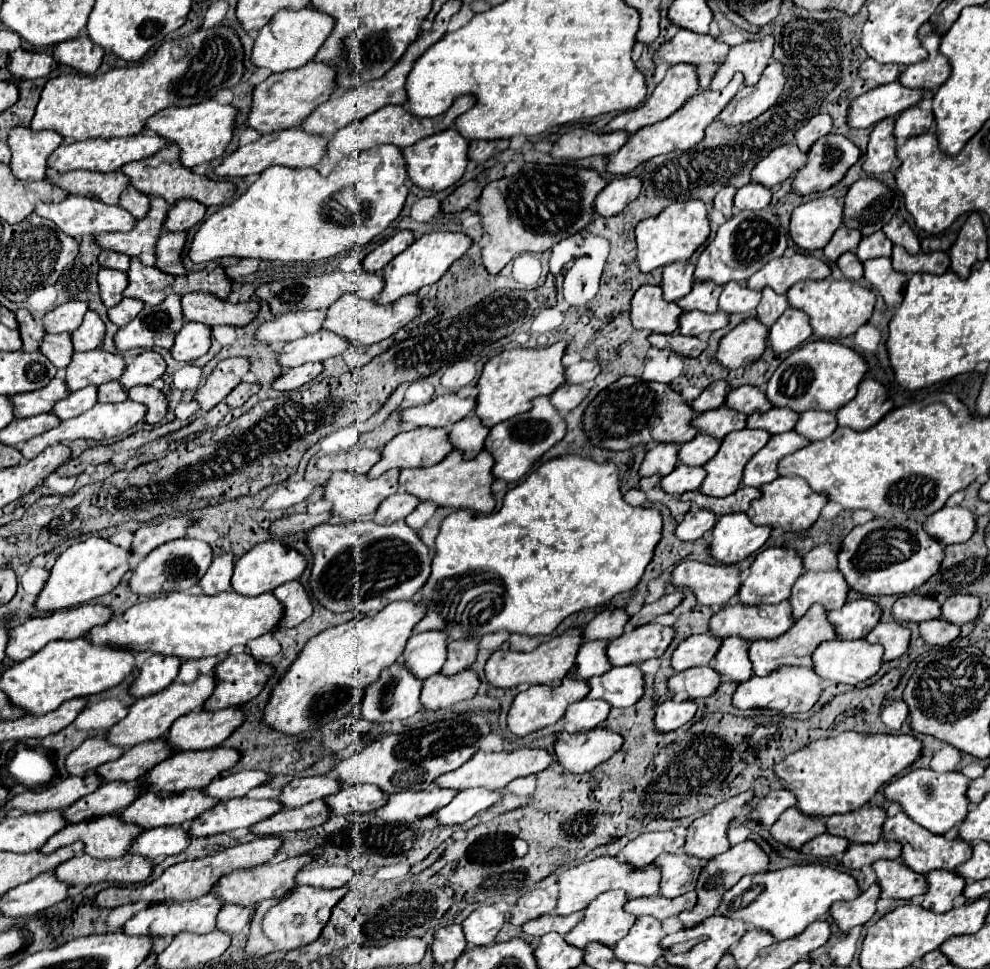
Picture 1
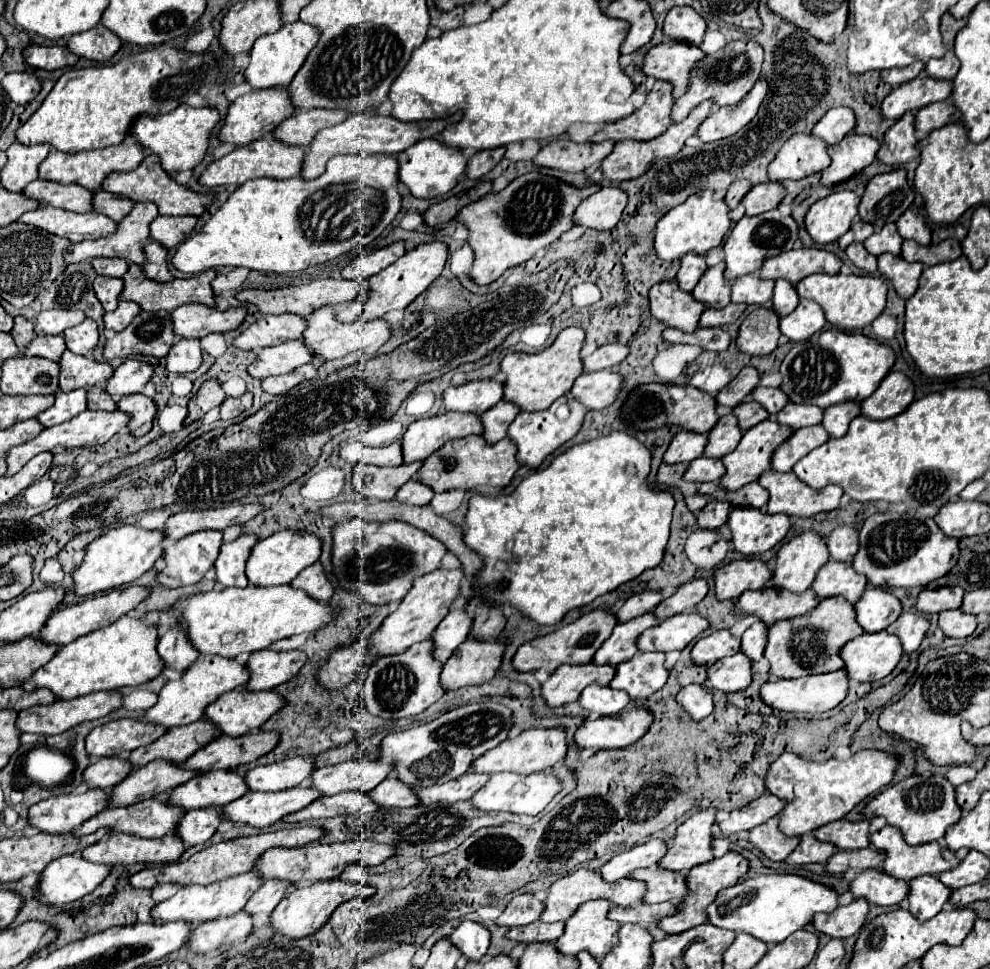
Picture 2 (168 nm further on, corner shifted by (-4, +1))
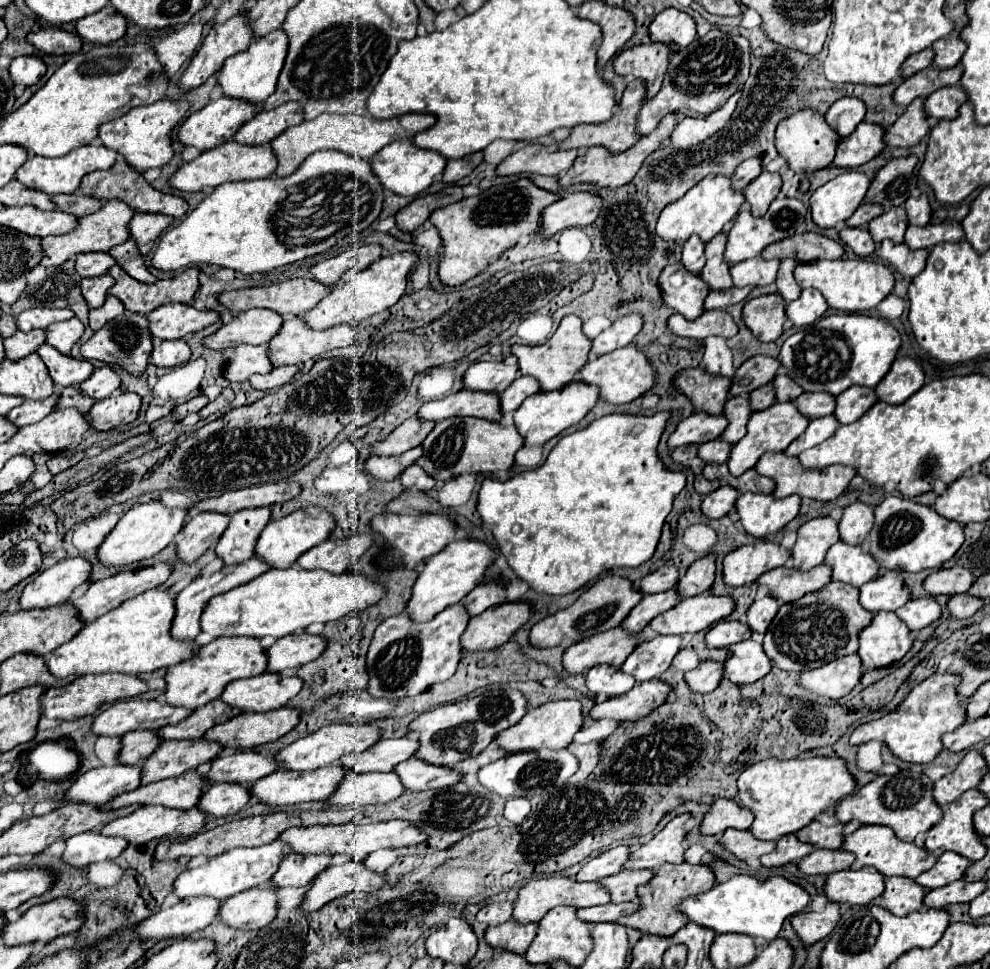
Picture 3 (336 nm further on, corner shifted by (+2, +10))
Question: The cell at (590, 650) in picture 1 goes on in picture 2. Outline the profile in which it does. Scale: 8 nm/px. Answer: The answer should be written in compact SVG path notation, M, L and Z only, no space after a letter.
M645 613L627 623L615 625L611 637L597 649L593 663L595 665L619 665L623 661L629 661L637 653L637 647L635 647L637 637L655 623L657 619L653 617L653 613Z

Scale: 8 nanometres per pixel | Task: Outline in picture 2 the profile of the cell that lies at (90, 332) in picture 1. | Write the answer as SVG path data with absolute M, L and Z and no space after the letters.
M85 319L81 325L75 325L71 329L67 329L63 333L67 349L77 353L77 355L89 355L93 351L93 347L97 345L99 339L99 331L97 331L97 323L93 319Z

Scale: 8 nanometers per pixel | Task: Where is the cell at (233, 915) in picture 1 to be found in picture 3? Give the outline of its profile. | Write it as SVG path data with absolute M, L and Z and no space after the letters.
M333 854L288 855L281 862L281 866L279 866L277 874L273 876L271 884L277 884L279 888L307 886L317 874L321 874L329 866L331 858L333 858Z

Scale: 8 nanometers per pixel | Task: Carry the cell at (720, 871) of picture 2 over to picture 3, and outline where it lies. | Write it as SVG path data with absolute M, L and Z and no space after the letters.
M687 862L683 864L661 864L653 878L637 888L637 898L641 908L629 916L623 916L617 920L621 926L629 926L639 930L641 934L653 934L653 936L673 936L681 926L685 926L685 920L673 912L673 904L679 904L685 900L685 896L695 896L701 892L709 892L715 886L715 874L707 866L691 866Z

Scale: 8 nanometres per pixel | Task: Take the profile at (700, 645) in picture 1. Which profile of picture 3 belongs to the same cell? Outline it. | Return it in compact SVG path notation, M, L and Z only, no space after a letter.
M721 620L707 632L705 642L709 648L727 648L747 638L751 638L751 628L747 624L735 620Z

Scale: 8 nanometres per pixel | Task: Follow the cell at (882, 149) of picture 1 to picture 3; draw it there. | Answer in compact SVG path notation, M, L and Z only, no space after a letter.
M917 98L907 106L905 114L885 132L885 142L889 146L915 146L925 138L929 128L931 126L927 122L927 114L923 110L923 98Z

